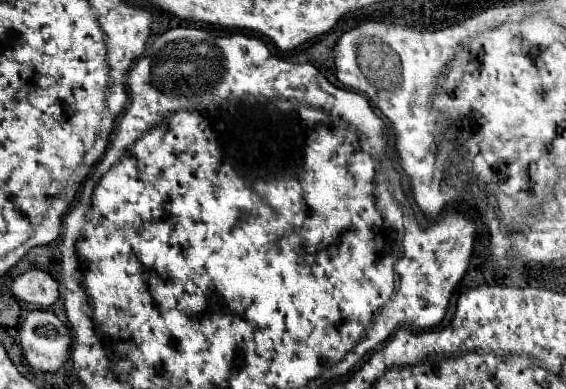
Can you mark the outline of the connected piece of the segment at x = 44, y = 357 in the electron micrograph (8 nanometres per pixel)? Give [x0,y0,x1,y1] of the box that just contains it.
[19,310,73,372]

